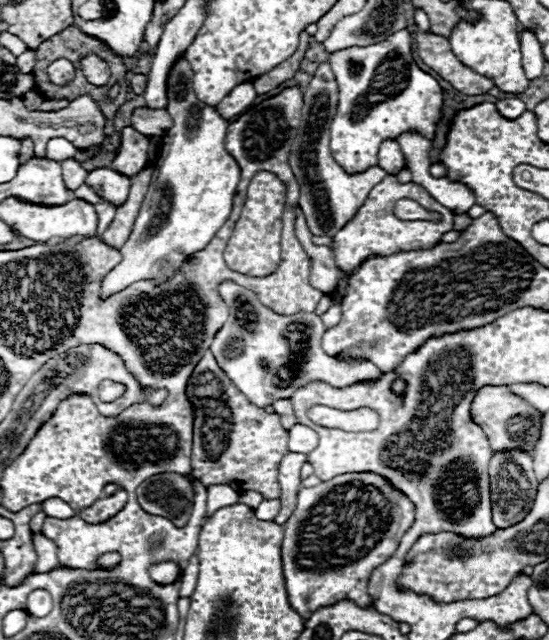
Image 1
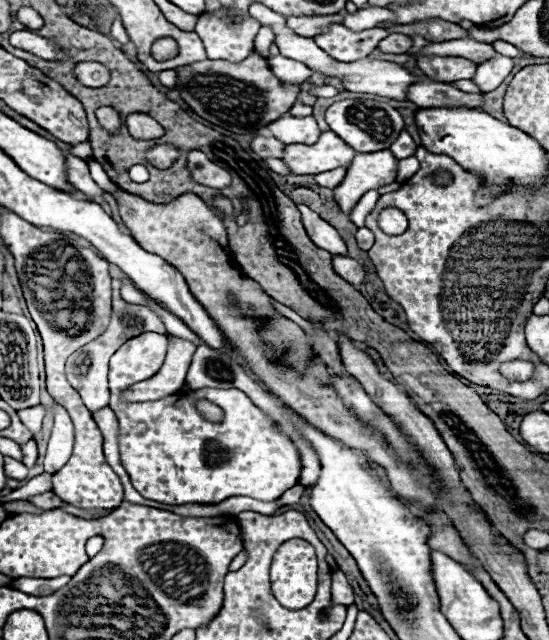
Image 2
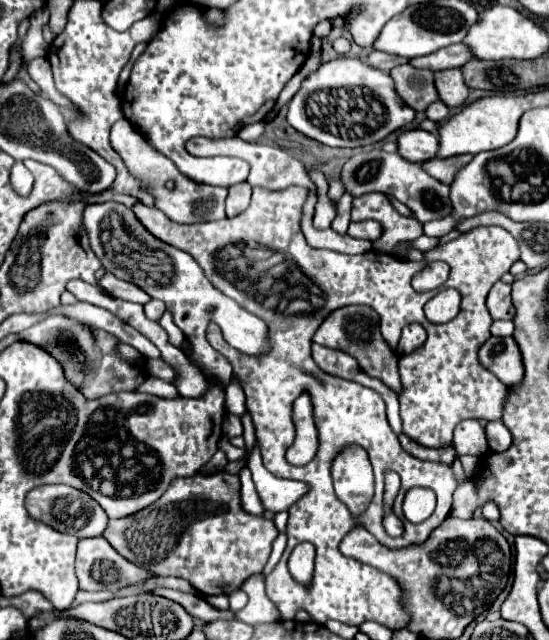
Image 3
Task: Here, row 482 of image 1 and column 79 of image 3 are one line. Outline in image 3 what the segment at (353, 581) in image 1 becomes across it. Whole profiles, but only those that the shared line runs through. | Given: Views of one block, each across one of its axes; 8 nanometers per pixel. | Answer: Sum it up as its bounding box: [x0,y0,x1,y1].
[18,314,146,398]

